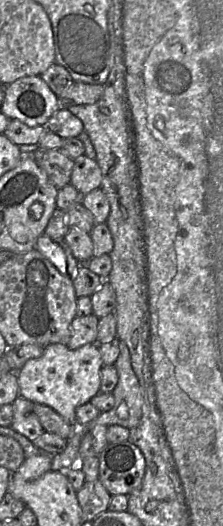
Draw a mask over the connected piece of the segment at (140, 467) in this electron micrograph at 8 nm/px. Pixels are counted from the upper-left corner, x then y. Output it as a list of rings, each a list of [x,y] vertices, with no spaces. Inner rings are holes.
[[[131,440],[108,443],[99,454],[99,480],[113,496],[129,495],[145,474],[145,458]]]

